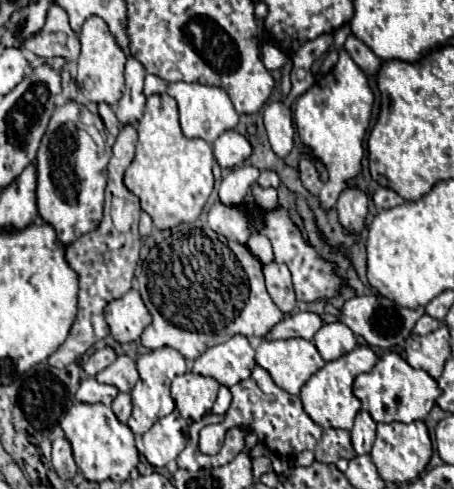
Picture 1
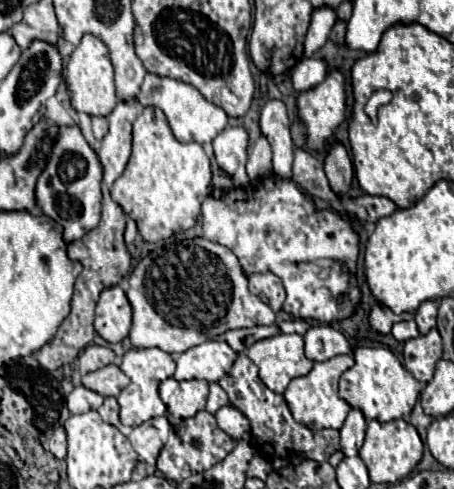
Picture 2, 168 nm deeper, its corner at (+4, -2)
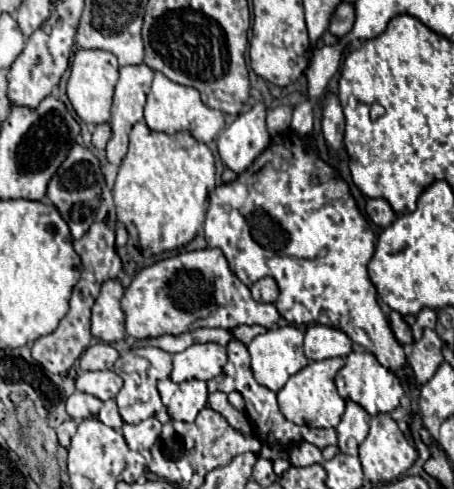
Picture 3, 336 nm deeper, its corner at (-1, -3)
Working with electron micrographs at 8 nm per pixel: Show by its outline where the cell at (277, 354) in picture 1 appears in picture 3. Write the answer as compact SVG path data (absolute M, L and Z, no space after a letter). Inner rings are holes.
M293 325L267 329L265 333L257 335L247 345L247 349L251 355L251 371L253 371L255 381L269 387L271 391L279 391L291 375L295 375L297 371L301 371L307 365L307 357L303 353L303 333L299 329L295 329Z

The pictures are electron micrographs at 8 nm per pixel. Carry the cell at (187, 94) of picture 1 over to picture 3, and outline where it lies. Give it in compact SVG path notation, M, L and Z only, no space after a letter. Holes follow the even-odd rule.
M155 73L151 91L147 95L145 123L151 131L165 131L165 133L189 131L197 141L211 143L217 137L217 133L225 127L225 115L217 109L209 109L207 105L203 105L197 89L179 85L171 79L167 79L163 73Z

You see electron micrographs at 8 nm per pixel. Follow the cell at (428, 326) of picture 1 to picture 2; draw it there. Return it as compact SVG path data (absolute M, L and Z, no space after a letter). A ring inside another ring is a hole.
M404 320L404 322L394 324L392 336L394 336L396 340L400 340L400 342L406 342L406 340L410 340L410 338L420 336L420 332L418 332L418 326L416 326L414 320Z

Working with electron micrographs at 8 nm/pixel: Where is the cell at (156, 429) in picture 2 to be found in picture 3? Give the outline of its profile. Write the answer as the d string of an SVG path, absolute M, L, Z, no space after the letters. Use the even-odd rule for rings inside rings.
M149 417L137 425L123 425L123 437L133 451L151 449L151 445L159 439L161 423L155 417Z

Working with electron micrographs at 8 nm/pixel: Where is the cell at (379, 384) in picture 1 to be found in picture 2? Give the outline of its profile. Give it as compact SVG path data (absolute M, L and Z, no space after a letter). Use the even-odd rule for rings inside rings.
M356 348L354 360L356 364L340 378L340 398L346 400L352 408L362 410L366 420L408 420L422 392L422 384L414 380L410 372L406 372L406 368L388 348Z

